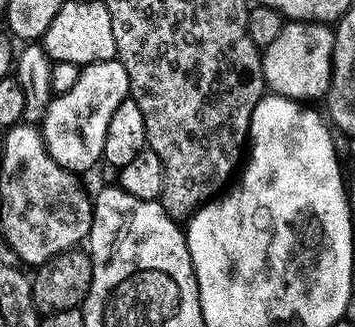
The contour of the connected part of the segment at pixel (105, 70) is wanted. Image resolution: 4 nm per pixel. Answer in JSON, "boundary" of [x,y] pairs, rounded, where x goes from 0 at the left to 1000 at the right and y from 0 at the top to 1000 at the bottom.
{"boundary":[[[332,180],[279,187],[228,208],[208,266],[183,284],[161,284],[118,373],[124,446],[135,468],[177,517],[217,535],[237,535],[293,477],[299,385],[310,379],[310,352],[363,294],[361,232]]]}

